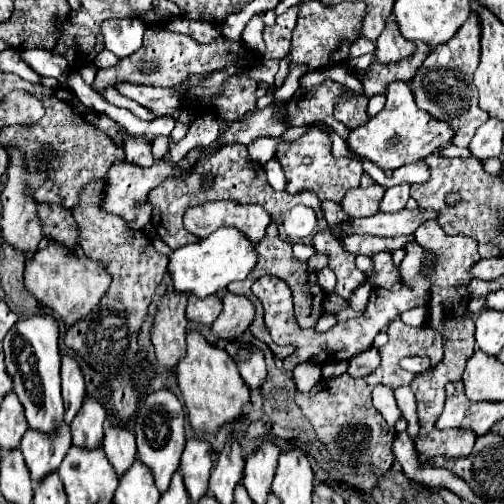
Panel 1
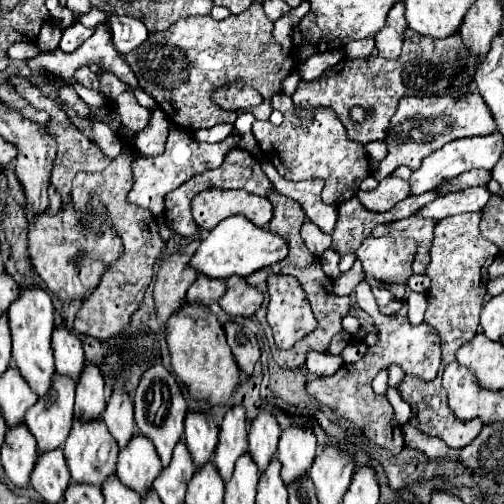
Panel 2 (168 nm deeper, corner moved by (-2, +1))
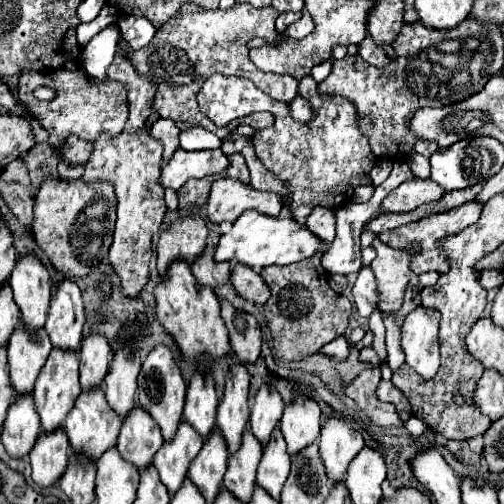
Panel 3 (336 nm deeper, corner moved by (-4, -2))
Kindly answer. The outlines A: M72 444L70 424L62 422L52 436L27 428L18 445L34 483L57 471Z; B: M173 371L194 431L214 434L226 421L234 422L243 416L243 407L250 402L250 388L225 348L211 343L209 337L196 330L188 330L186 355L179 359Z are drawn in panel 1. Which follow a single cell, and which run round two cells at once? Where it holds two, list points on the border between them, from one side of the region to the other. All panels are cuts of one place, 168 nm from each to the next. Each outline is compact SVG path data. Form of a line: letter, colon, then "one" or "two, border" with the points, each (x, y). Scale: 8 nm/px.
A: one
B: one

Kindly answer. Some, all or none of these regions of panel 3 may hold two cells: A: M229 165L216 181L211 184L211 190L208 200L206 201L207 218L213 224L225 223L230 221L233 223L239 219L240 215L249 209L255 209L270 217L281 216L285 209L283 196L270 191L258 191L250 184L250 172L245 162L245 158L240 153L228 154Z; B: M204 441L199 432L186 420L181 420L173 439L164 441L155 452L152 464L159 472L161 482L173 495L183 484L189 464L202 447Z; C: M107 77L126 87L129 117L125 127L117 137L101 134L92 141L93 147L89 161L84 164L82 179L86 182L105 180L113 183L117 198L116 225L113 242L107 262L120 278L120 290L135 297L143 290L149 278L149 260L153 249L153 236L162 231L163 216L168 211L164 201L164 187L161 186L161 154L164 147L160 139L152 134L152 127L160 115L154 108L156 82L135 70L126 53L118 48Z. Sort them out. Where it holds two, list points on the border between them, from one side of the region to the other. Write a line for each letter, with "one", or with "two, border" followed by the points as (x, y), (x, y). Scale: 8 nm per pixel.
A: two, border (219, 177), (236, 178), (249, 184)
B: one
C: one

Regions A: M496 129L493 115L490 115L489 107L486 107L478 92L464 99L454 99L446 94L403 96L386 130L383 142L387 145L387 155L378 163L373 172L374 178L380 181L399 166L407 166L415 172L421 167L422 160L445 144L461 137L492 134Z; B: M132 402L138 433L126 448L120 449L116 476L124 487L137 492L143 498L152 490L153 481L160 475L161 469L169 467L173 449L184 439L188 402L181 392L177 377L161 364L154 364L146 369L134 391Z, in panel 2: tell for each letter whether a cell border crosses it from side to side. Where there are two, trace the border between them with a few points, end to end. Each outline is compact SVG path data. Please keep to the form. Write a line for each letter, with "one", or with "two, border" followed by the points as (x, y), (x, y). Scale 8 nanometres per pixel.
A: one
B: two, border (137, 433), (143, 435), (152, 444), (162, 467)

